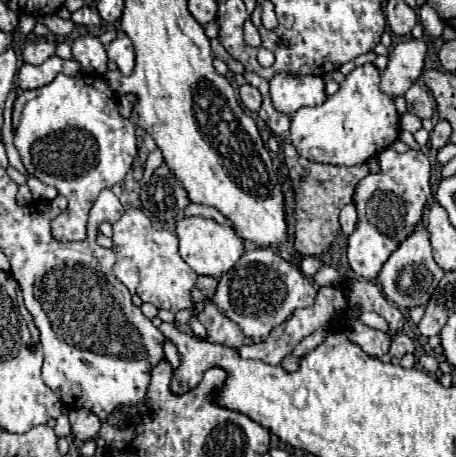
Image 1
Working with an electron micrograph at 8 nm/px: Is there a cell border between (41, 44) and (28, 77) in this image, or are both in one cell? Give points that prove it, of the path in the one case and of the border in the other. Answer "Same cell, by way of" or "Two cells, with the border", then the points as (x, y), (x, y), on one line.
Two cells, with the border (25, 63), (39, 65), (45, 62), (47, 58), (51, 58), (51, 56), (56, 55)

